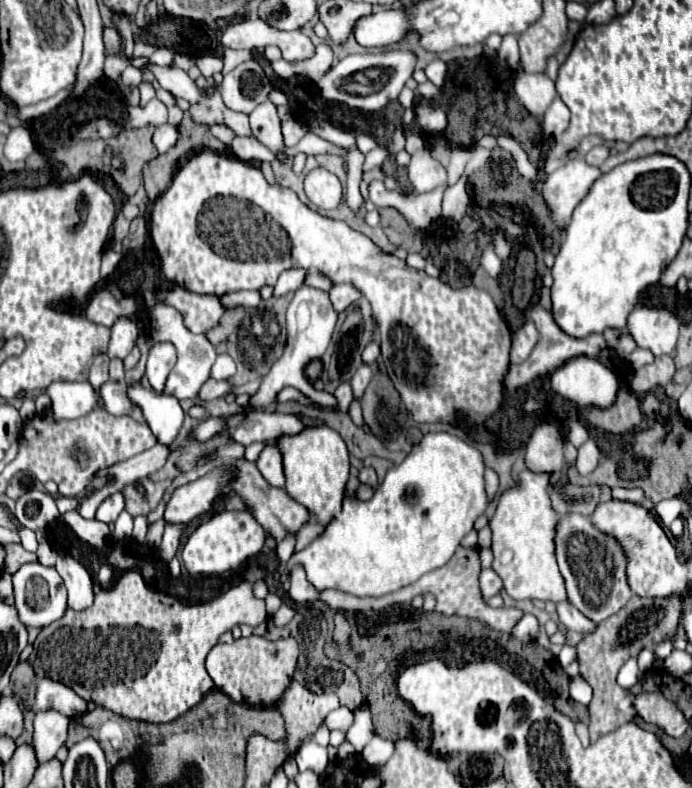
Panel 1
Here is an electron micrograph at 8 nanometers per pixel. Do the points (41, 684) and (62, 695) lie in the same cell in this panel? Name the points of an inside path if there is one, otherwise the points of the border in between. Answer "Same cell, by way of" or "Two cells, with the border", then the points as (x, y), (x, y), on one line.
Same cell, by way of (54, 688)

